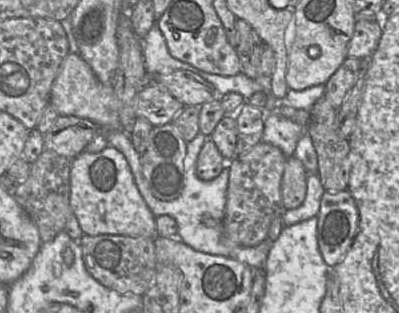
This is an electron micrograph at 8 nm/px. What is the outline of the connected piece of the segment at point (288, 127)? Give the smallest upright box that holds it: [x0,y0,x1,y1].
[262,113,307,159]

